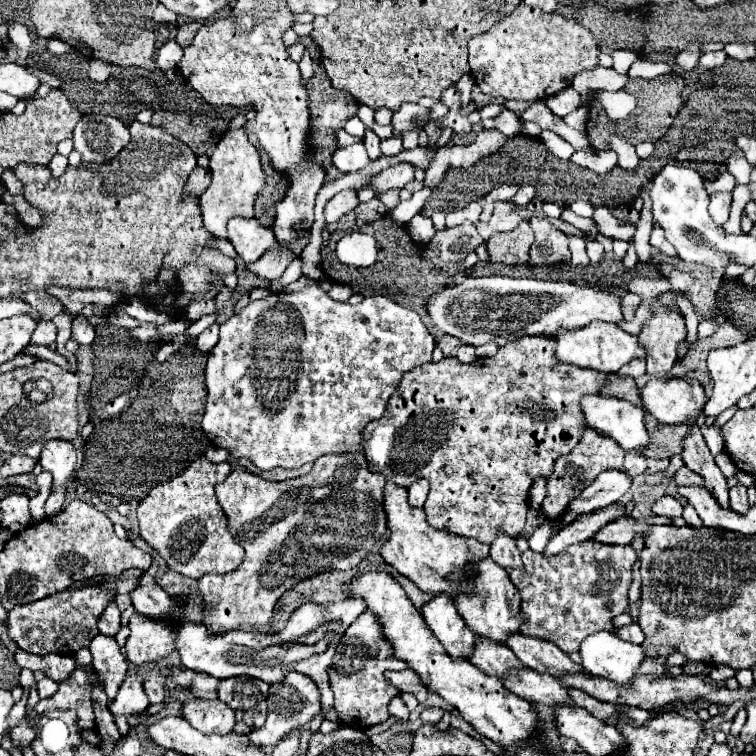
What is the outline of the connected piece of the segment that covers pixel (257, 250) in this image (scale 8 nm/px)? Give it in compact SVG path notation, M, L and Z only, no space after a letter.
M242 216L228 222L228 240L246 264L256 262L268 248L276 244L276 236L270 228L260 226L256 218L248 220Z

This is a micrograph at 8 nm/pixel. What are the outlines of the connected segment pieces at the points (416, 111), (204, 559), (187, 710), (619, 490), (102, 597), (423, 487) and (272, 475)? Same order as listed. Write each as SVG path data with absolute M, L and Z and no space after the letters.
M402 104L398 112L394 112L392 126L400 134L416 128L424 128L430 120L430 108L424 108L420 104Z
M200 458L180 476L154 486L138 504L140 536L166 560L172 570L188 578L198 580L204 574L232 572L244 558L244 548L230 536L228 520L214 494L214 486L224 482L230 472L232 468L228 462L212 464L206 458Z
M198 700L184 704L184 718L204 734L228 734L232 732L236 720L234 710L220 700Z
M620 470L602 472L594 484L584 488L584 492L576 496L572 504L568 504L568 512L564 512L564 520L572 524L578 516L594 514L618 502L630 490L630 484L632 484L632 478L628 474L622 474Z
M84 586L84 588L68 588L56 592L54 596L14 606L8 612L8 634L10 638L26 652L32 654L60 654L72 652L76 654L82 648L88 648L90 640L98 634L98 618L104 608L116 600L116 594L102 586Z
M416 480L410 488L408 488L408 502L414 506L414 508L422 508L424 502L426 502L426 496L428 496L428 480Z
M304 464L298 469L284 469L281 467L277 467L273 470L267 471L267 476L261 477L272 481L283 481L286 479L293 479L298 476L308 474L310 470L312 470L312 464Z

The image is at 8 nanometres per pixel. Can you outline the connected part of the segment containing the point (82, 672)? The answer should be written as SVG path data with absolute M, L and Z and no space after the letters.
M76 668L72 672L72 678L66 682L60 682L58 692L52 698L40 700L34 706L34 712L46 712L46 710L74 710L78 714L80 728L94 730L94 710L92 710L92 682L88 680L88 674L94 674L92 668Z

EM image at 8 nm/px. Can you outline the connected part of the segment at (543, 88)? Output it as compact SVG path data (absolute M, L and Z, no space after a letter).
M518 4L518 8L494 24L488 32L478 34L470 40L470 74L476 86L492 97L502 96L506 100L541 100L558 94L572 84L572 78L582 70L592 70L598 66L600 46L594 36L576 20L564 18L558 12L544 12L540 8L528 8Z

